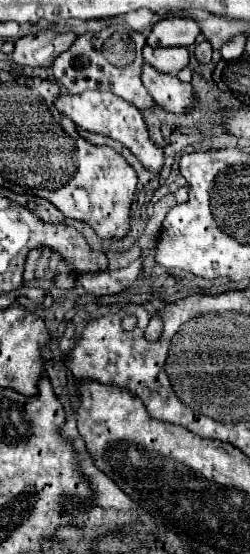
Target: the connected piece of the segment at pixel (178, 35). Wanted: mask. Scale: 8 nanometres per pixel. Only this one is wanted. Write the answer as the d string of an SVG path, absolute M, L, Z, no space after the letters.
M167 18L157 22L149 36L147 44L151 48L159 46L191 46L199 34L199 24L187 18Z

